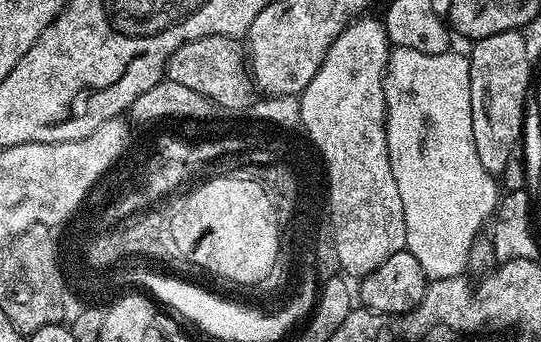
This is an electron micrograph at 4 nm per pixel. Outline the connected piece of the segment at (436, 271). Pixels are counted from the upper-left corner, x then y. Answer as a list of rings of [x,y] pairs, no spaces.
[[[395,47],[384,72],[386,144],[392,177],[396,177],[396,189],[400,189],[400,201],[404,205],[406,250],[420,261],[420,269],[424,269],[427,280],[456,277],[467,270],[472,241],[487,226],[500,198],[495,176],[484,169],[473,144],[470,60],[455,51],[449,49],[431,55]]]

